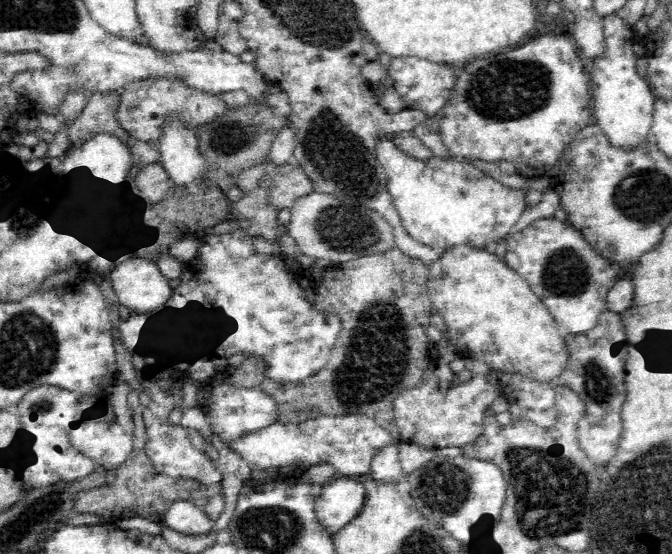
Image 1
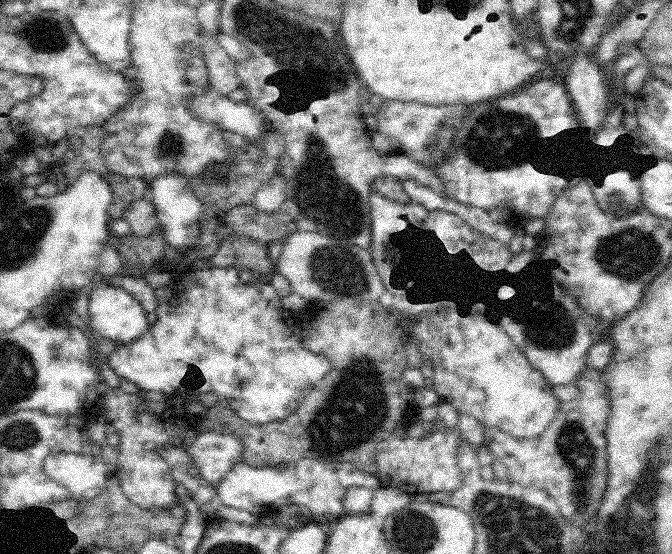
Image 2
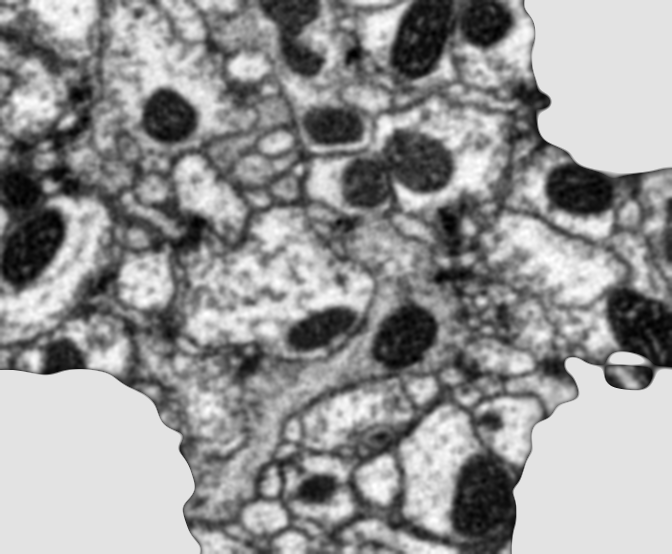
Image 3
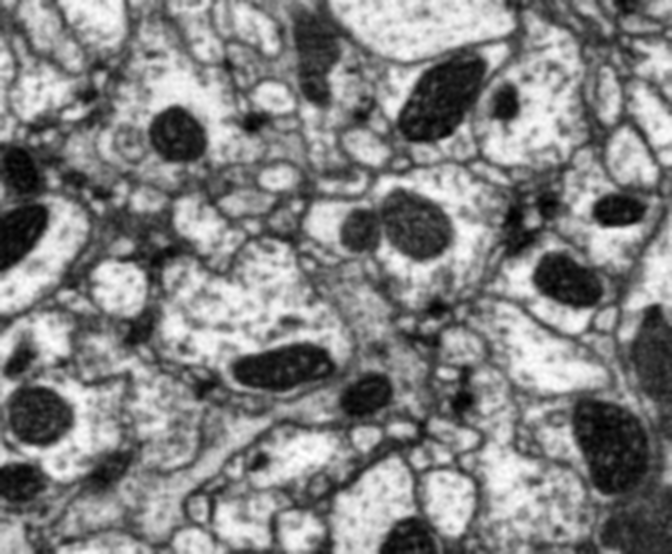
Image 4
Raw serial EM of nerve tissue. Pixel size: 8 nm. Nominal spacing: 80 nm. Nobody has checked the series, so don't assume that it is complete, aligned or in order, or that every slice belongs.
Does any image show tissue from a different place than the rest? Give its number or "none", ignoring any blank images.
none

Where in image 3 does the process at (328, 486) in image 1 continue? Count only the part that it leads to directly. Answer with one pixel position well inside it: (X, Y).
(379, 480)

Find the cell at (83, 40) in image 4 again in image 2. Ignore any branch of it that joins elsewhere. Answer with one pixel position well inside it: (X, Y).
(103, 21)

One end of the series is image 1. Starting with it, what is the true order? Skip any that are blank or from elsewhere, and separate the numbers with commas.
1, 2, 3, 4

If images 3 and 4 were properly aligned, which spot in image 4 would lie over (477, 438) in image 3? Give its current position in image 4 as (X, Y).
(417, 503)

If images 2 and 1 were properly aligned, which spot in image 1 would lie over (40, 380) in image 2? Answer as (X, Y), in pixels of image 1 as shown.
(59, 354)

